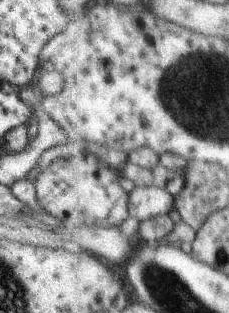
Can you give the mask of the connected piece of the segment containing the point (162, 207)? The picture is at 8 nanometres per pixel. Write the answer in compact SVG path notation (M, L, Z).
M136 187L129 195L129 214L139 222L170 214L175 197L164 188Z

